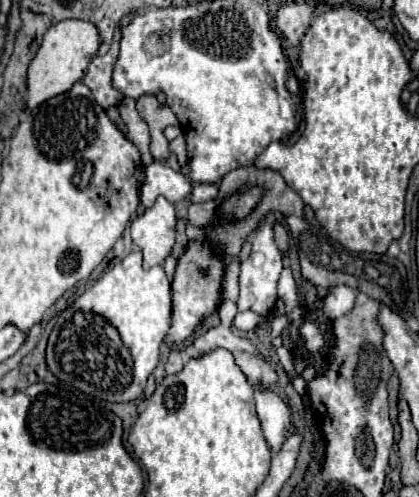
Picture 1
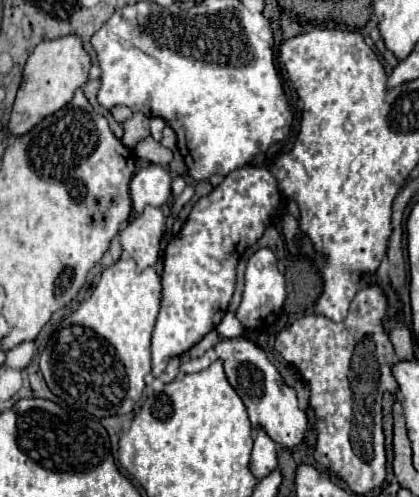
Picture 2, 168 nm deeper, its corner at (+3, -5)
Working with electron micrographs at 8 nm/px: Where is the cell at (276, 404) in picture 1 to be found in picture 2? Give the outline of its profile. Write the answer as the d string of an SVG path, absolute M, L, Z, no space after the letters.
M255 428L255 444L251 456L251 470L257 478L269 474L269 470L277 468L277 444L275 440L261 428Z

